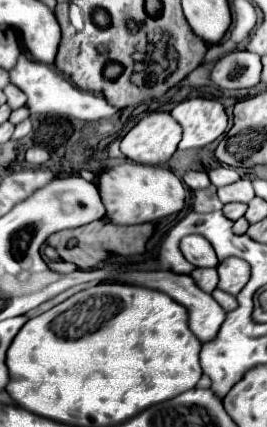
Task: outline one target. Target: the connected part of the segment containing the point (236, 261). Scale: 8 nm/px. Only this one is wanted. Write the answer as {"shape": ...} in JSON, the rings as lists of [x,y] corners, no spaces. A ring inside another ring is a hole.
{"shape":[[[227,258],[217,266],[217,270],[219,270],[219,288],[235,296],[239,294],[239,290],[243,290],[243,286],[249,282],[251,276],[249,264],[241,258]]]}

